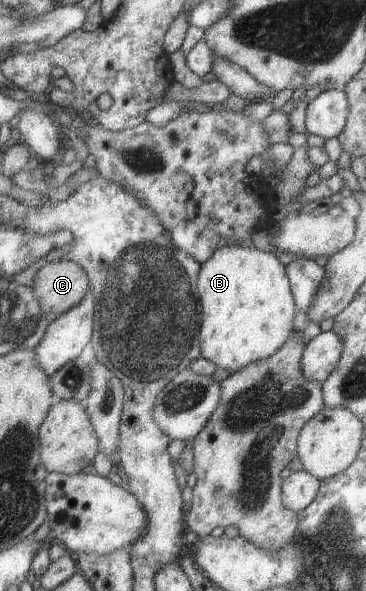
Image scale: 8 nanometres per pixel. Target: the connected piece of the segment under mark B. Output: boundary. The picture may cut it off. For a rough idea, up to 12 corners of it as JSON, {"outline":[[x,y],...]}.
{"outline":[[254,247],[201,264],[200,357],[233,373],[273,355],[297,311]]}

